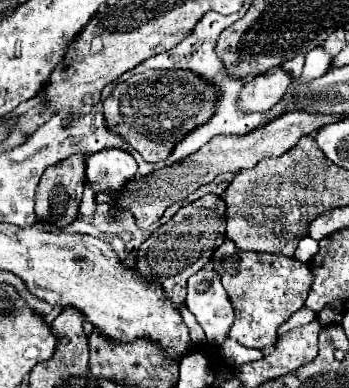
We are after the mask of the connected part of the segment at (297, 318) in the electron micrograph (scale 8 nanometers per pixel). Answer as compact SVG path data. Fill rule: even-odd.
M301 308L301 310L297 310L287 322L283 322L283 324L279 326L277 336L283 336L287 330L293 330L293 328L297 328L297 326L309 324L311 320L315 320L315 316L317 316L317 314L315 314L311 308Z

